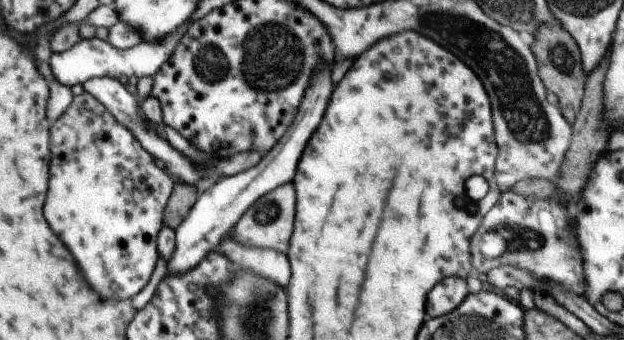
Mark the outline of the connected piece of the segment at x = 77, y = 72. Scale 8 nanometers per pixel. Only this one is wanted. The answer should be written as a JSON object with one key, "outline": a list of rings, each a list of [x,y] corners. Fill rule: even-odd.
{"outline":[[[188,25],[176,29],[173,33],[166,35],[157,41],[144,41],[131,49],[117,49],[108,41],[97,36],[92,39],[80,39],[72,48],[61,53],[53,53],[50,57],[50,66],[54,78],[64,87],[71,88],[75,84],[84,84],[92,77],[108,77],[115,79],[117,76],[154,76],[158,69],[168,60],[175,51],[182,35],[187,31]]]}

